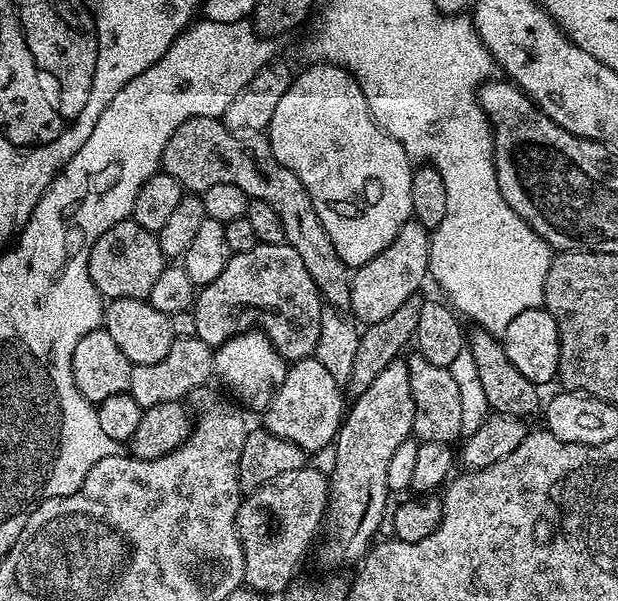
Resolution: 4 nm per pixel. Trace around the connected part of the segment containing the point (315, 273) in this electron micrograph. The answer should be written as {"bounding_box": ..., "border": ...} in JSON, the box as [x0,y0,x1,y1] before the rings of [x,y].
{"bounding_box":[162,115,352,311],"border":[[[197,115],[181,123],[181,127],[173,131],[169,143],[165,143],[162,172],[173,175],[173,179],[183,182],[184,186],[191,187],[194,181],[201,180],[203,173],[209,172],[214,165],[214,181],[237,183],[237,187],[245,191],[248,199],[269,203],[269,207],[281,215],[285,243],[297,251],[324,302],[338,311],[348,310],[351,305],[352,270],[338,255],[332,237],[321,226],[313,199],[309,199],[309,191],[305,191],[301,179],[297,179],[289,167],[277,163],[271,140],[263,133],[240,136],[229,131],[229,127],[225,127],[218,116]]]}

